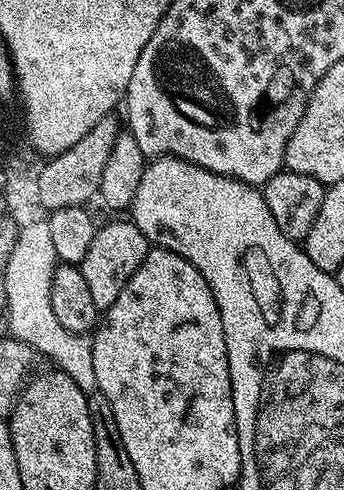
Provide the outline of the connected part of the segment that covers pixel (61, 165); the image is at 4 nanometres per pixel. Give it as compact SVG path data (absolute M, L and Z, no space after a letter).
M109 115L98 119L74 147L49 156L43 162L41 174L38 176L39 198L44 211L58 207L87 206L91 197L95 198L100 192L102 171L106 168L106 159L110 159L110 150L114 147L114 139L122 132L122 125L115 121L115 116Z

